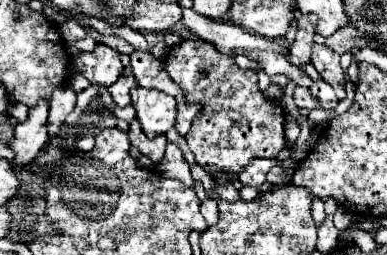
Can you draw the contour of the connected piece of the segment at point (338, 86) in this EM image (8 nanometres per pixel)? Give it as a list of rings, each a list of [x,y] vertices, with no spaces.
[[[313,45],[313,55],[311,55],[313,67],[319,71],[321,79],[325,79],[329,85],[333,85],[335,93],[339,99],[345,97],[345,75],[339,65],[339,53],[325,45]]]

